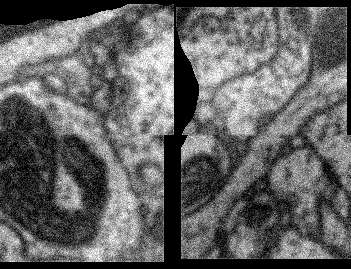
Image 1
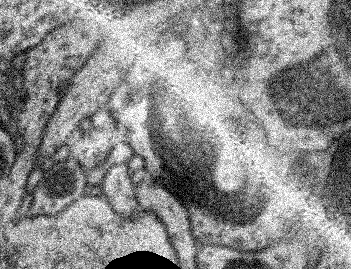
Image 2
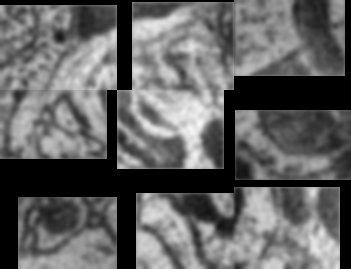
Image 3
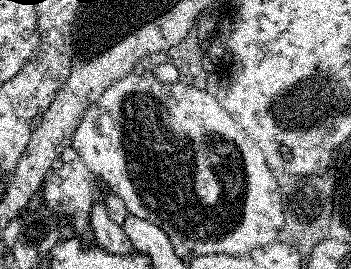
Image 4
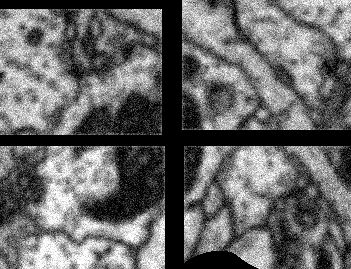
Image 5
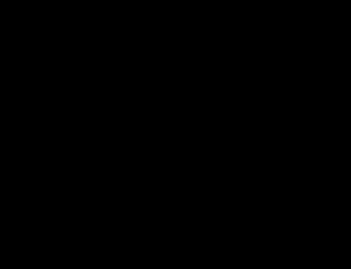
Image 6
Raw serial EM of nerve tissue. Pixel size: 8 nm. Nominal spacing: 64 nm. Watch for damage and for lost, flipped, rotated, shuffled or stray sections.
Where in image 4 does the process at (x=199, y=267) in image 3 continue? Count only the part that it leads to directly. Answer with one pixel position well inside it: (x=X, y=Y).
(x=146, y=236)

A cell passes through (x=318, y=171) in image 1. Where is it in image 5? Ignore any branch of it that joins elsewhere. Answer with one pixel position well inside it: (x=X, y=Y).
(x=253, y=176)

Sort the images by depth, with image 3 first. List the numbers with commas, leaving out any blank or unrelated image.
3, 2, 4, 1, 5

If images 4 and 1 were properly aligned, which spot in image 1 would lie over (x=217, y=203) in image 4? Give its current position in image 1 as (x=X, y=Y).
(x=76, y=213)

